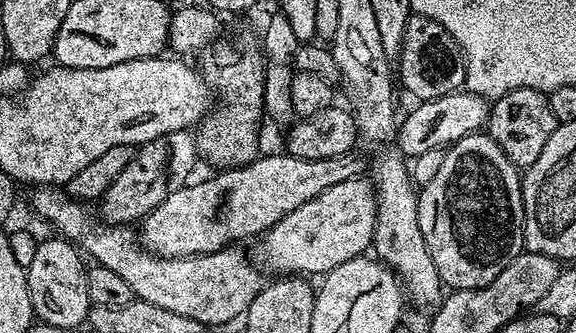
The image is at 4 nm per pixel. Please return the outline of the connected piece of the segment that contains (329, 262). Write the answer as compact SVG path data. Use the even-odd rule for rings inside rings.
M356 178L329 186L325 194L317 194L305 206L297 206L293 214L281 218L281 222L263 233L264 262L275 274L326 274L341 266L341 262L364 255L375 239L376 203L370 179Z

